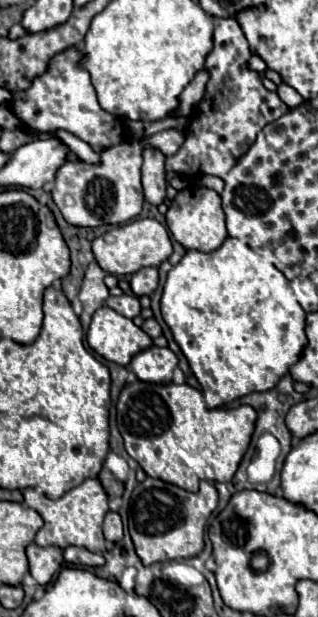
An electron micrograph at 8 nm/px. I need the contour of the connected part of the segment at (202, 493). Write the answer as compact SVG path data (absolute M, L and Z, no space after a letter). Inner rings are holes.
M146 478L134 488L130 500L130 536L134 540L136 554L146 566L200 554L204 548L204 528L208 516L217 505L218 492L211 482L202 481L199 491L192 494L174 484Z

